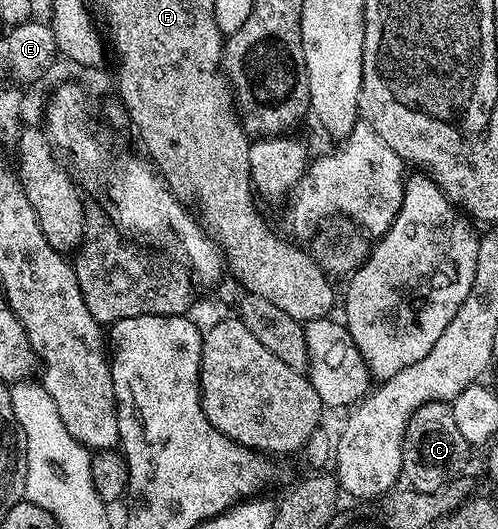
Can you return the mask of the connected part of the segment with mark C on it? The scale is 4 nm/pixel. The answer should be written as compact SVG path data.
M426 402L426 406L414 410L406 426L403 479L408 479L407 487L411 491L438 492L463 473L460 471L468 464L468 452L470 446L454 422L451 403Z

